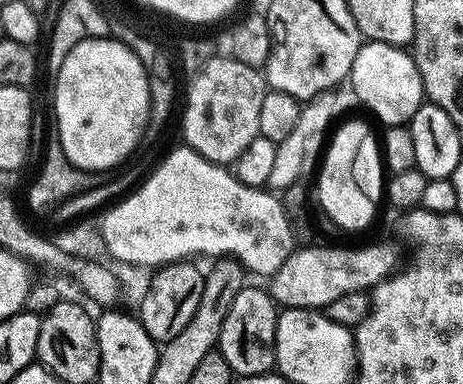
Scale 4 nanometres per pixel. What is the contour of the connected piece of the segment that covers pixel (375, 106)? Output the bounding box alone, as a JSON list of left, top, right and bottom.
[347,42,425,125]

